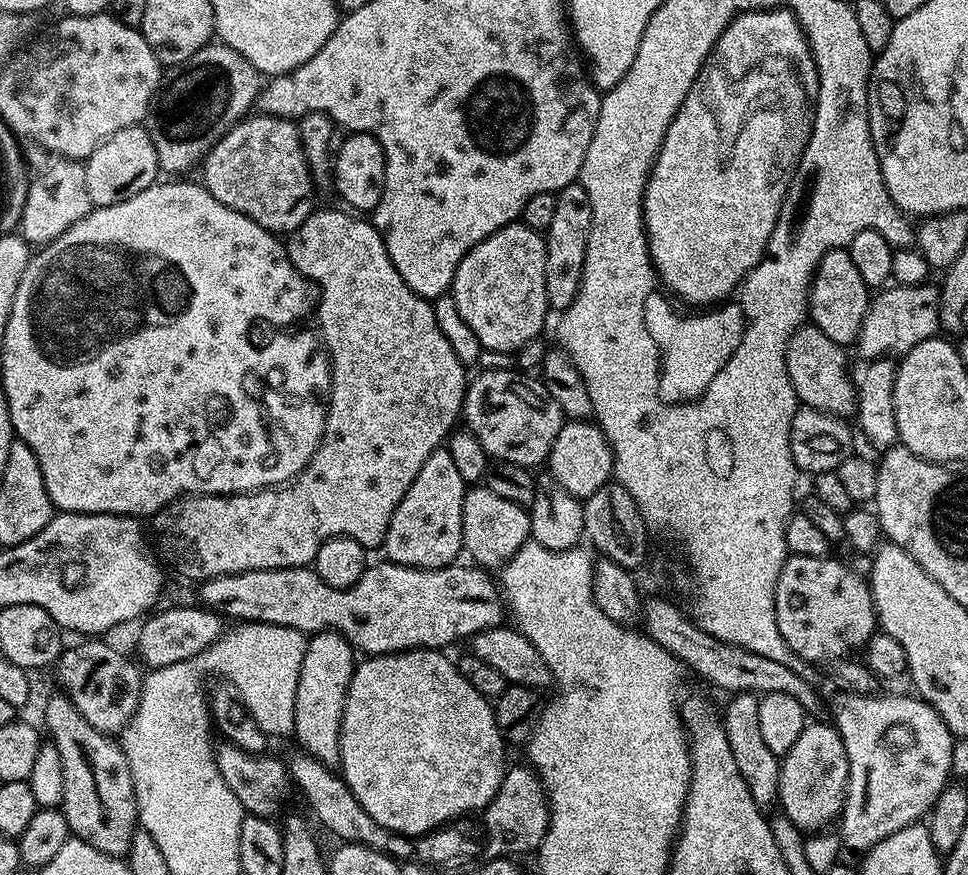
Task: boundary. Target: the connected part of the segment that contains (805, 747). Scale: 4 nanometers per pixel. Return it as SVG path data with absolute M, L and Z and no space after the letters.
M805 723L798 742L780 761L778 782L778 804L783 815L788 816L804 834L816 834L828 823L835 821L844 811L844 799L848 793L848 759L846 746L831 723Z

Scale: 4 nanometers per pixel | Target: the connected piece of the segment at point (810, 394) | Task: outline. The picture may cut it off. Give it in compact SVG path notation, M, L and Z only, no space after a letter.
M811 322L801 324L786 346L786 370L796 391L797 401L805 408L813 408L831 416L848 418L856 410L856 384L848 373L848 356L838 342L826 338L822 330Z

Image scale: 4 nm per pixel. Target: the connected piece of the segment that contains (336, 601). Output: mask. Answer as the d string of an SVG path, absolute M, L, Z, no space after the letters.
M383 562L384 564L369 563L365 567L364 572L358 578L358 582L354 582L354 586L349 588L332 588L326 582L322 582L315 570L305 566L303 568L271 568L270 570L250 570L249 572L239 572L233 576L215 576L209 580L203 581L199 585L200 600L199 603L203 607L219 612L221 617L229 618L236 622L251 622L253 624L273 624L274 626L290 626L294 630L311 634L314 632L341 632L350 643L353 649L364 651L368 656L385 656L387 652L406 652L414 648L431 648L433 650L447 649L447 644L456 644L459 640L467 641L479 632L485 632L488 628L498 628L505 623L506 605L502 599L501 589L498 587L495 579L485 569L479 566L473 566L471 563L460 564L461 562L453 562L447 564L445 568L408 568L405 564L393 564L391 562Z

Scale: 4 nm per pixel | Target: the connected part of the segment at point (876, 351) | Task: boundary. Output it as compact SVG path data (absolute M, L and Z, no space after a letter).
M925 282L918 286L888 286L877 291L871 297L868 313L862 322L860 336L855 342L855 351L858 350L865 356L864 360L871 362L877 358L892 358L897 354L903 354L918 346L918 342L933 339L941 331L940 327L940 289L931 283Z

